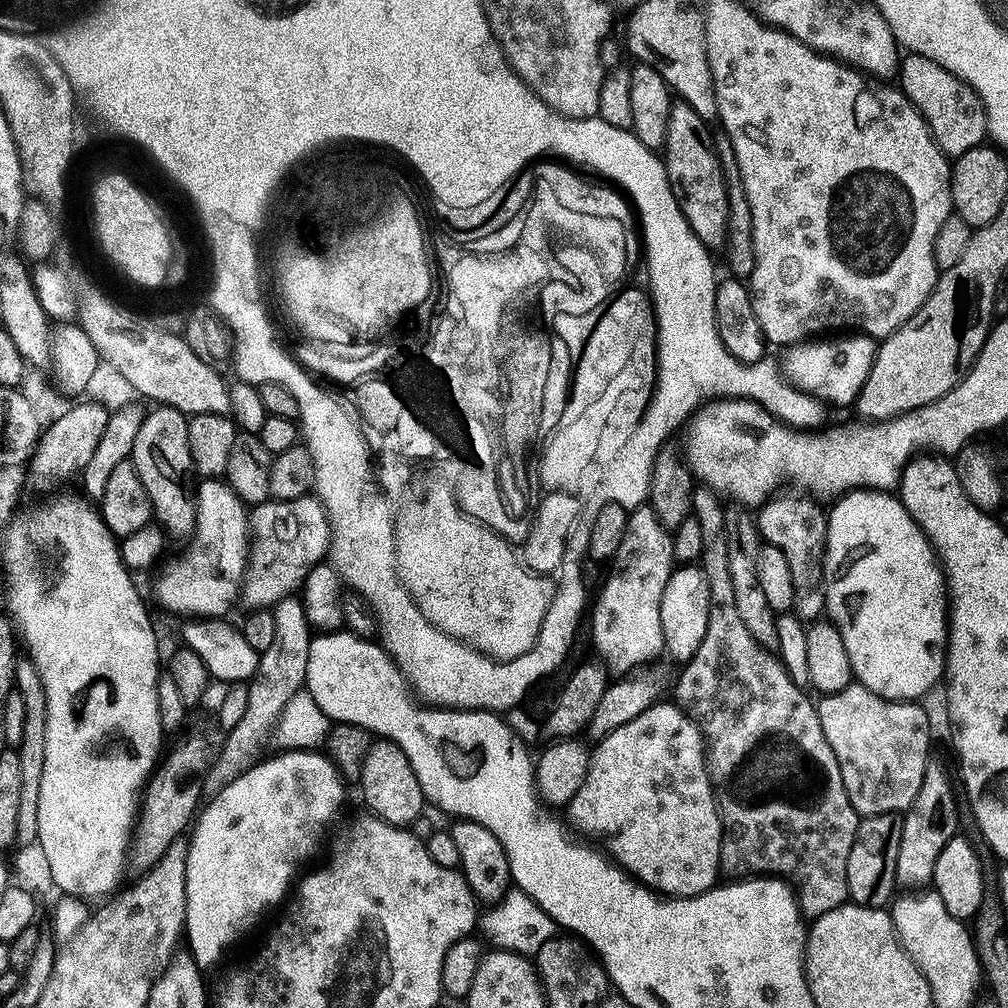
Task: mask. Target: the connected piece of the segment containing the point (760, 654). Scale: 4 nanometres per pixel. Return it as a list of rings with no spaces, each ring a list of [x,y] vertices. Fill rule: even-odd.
[[[700,486],[692,493],[691,515],[698,518],[698,526],[702,526],[702,554],[698,561],[704,569],[706,582],[710,586],[710,602],[713,604],[706,622],[706,638],[698,646],[698,650],[683,665],[680,677],[675,677],[675,703],[690,719],[700,727],[700,733],[706,737],[706,759],[708,761],[708,777],[712,783],[712,793],[716,796],[716,807],[720,814],[720,872],[728,878],[751,878],[753,876],[770,876],[785,881],[796,896],[841,896],[848,900],[846,886],[846,858],[850,858],[850,846],[854,846],[856,827],[860,825],[861,817],[857,816],[850,802],[838,762],[830,744],[826,742],[826,734],[822,734],[820,719],[816,713],[816,704],[804,697],[805,693],[797,689],[792,679],[784,670],[784,665],[769,649],[764,648],[754,638],[750,638],[750,630],[738,618],[738,610],[734,610],[734,586],[730,582],[730,558],[726,554],[726,538],[724,537],[724,508],[721,497],[711,488]]]

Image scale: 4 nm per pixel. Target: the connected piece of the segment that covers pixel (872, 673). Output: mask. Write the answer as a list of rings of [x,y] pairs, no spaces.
[[[857,490],[846,492],[831,505],[828,518],[828,549],[824,552],[824,593],[826,594],[826,616],[835,624],[842,642],[846,642],[846,654],[850,654],[852,675],[859,683],[865,684],[874,694],[887,700],[919,701],[936,683],[941,683],[946,672],[946,649],[948,646],[948,617],[950,615],[950,597],[946,587],[943,567],[932,548],[932,543],[924,536],[923,530],[914,522],[914,518],[901,502],[888,490]]]

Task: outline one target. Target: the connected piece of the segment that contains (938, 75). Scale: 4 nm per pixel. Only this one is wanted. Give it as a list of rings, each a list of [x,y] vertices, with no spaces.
[[[935,66],[929,69],[928,84],[903,85],[904,97],[918,110],[934,142],[944,151],[945,156],[955,158],[966,154],[966,150],[981,147],[988,136],[988,119],[979,94],[969,84],[958,82],[955,76],[949,76],[946,69]]]

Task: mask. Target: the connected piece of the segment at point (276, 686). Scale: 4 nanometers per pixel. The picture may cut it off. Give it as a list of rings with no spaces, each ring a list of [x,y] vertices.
[[[293,594],[279,600],[271,611],[274,614],[274,639],[265,652],[259,653],[252,678],[247,681],[249,698],[246,712],[242,720],[226,732],[220,757],[207,765],[202,776],[203,787],[207,790],[209,788],[209,793],[212,794],[225,788],[232,779],[240,776],[249,767],[254,758],[252,751],[267,738],[271,728],[273,731],[286,702],[290,702],[290,698],[294,698],[294,694],[301,691],[306,684],[306,662],[314,632],[304,613],[304,601],[299,595]]]

